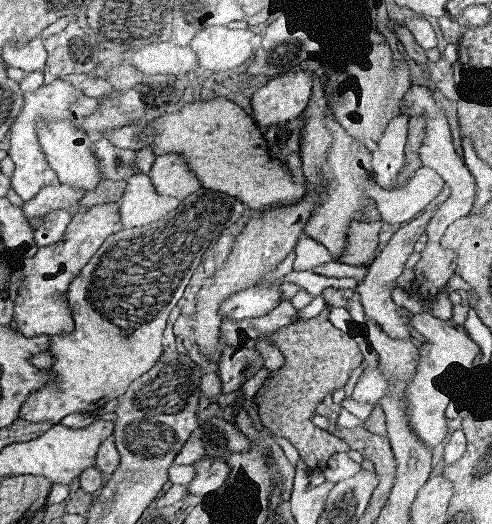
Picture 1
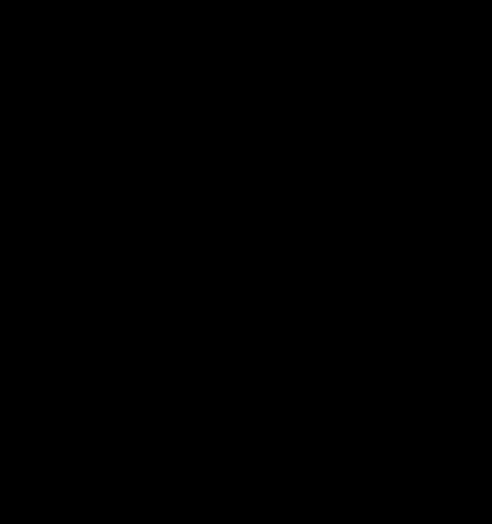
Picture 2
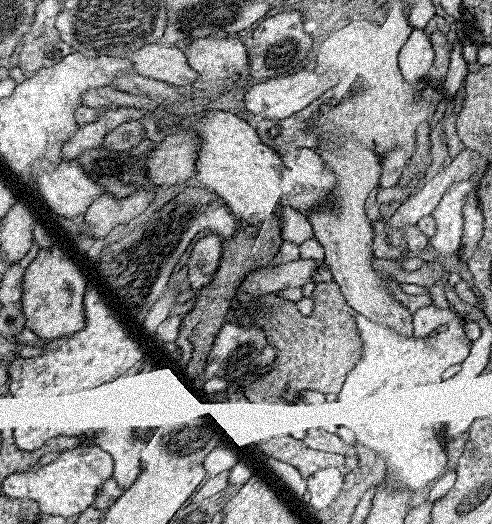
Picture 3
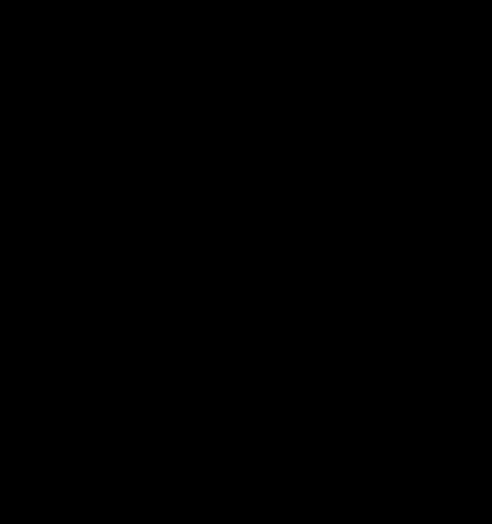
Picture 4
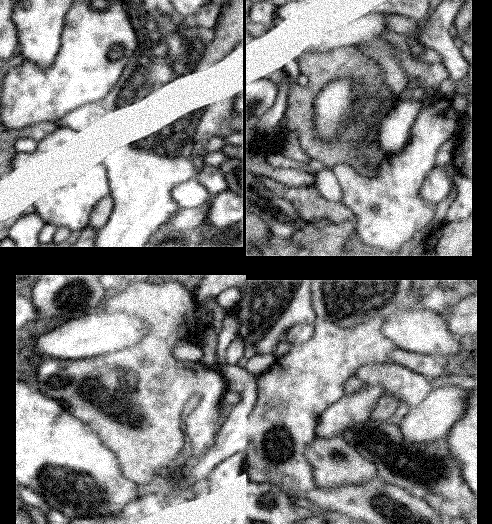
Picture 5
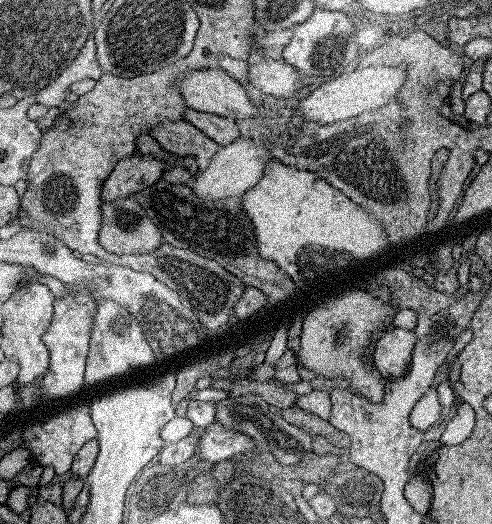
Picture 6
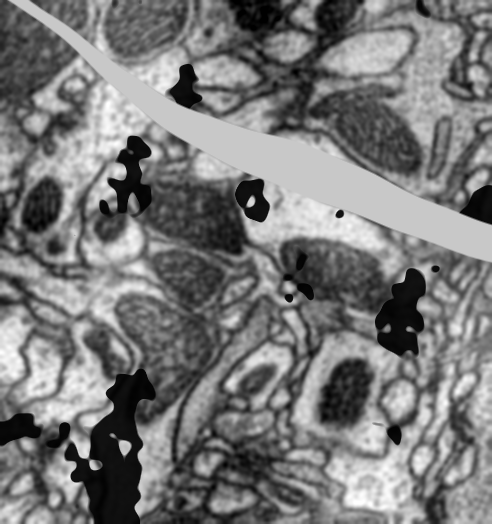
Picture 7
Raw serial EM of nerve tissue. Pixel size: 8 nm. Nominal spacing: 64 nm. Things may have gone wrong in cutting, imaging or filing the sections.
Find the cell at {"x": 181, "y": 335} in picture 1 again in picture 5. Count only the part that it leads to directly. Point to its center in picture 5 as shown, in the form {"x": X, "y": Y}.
{"x": 208, "y": 17}

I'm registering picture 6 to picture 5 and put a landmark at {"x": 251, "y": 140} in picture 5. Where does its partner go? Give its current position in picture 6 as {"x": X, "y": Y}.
{"x": 252, "y": 363}

